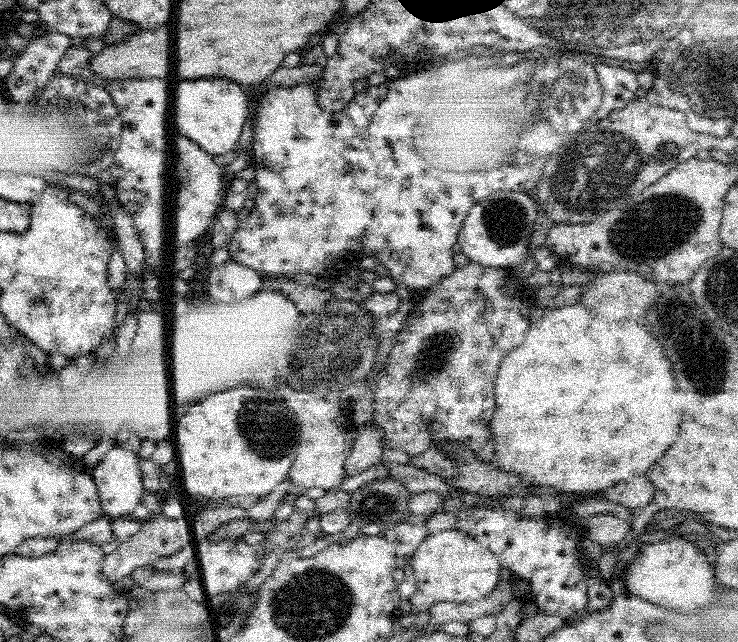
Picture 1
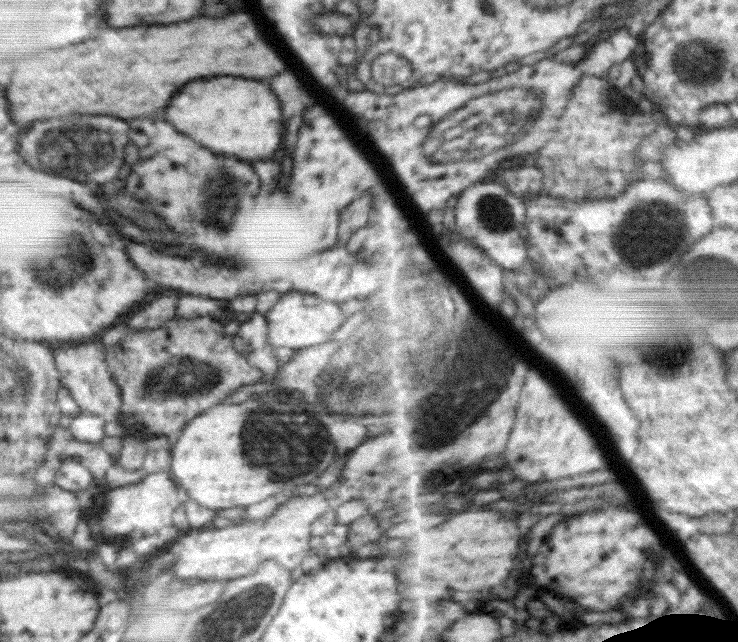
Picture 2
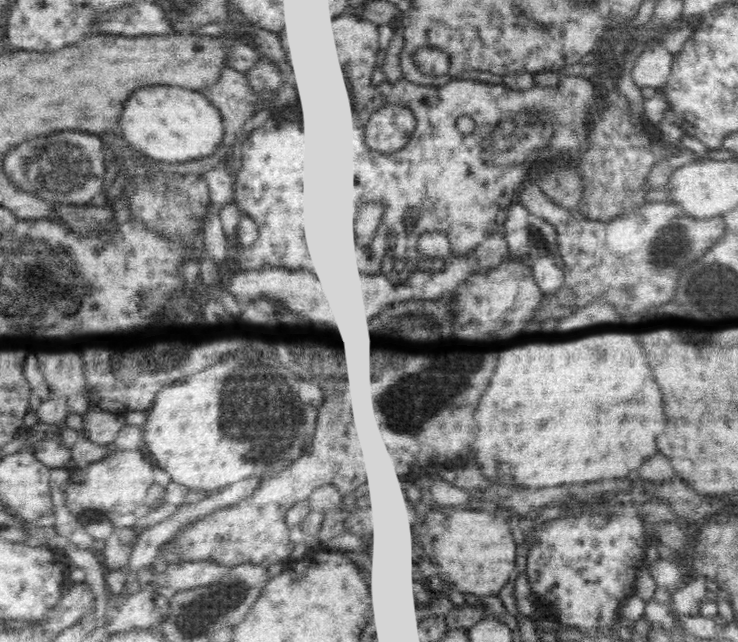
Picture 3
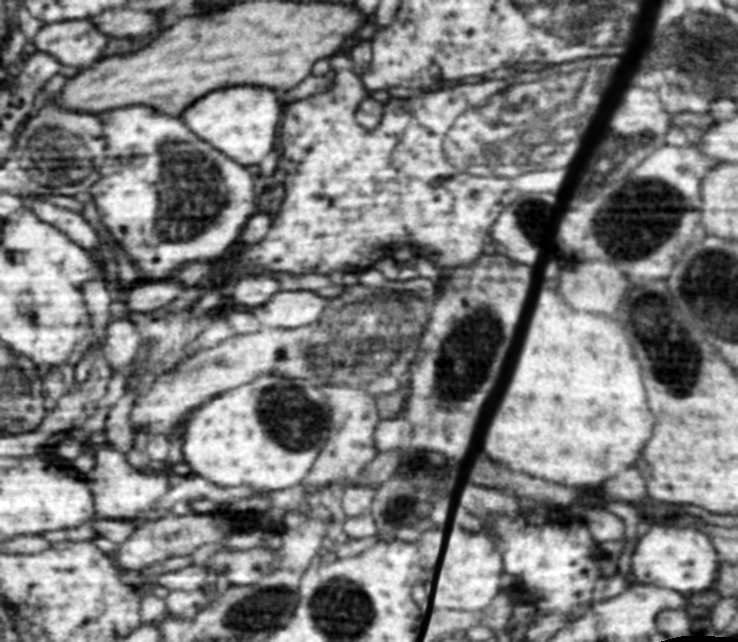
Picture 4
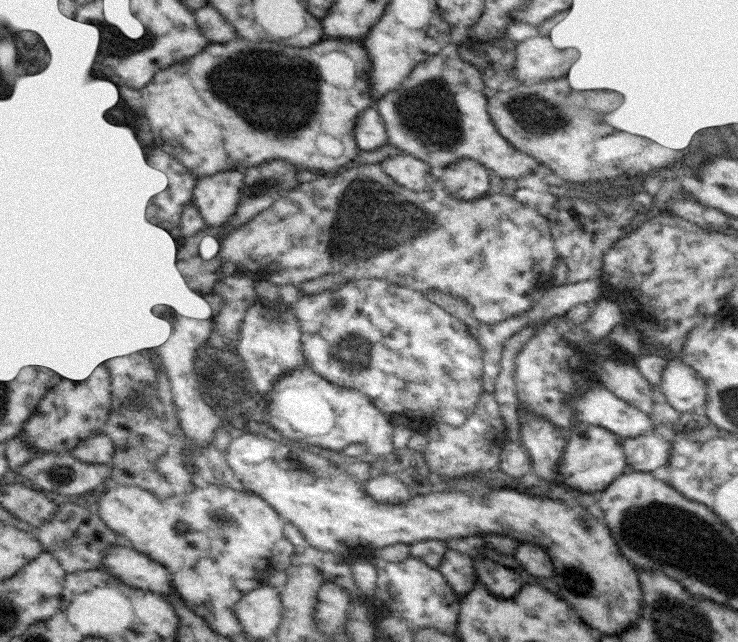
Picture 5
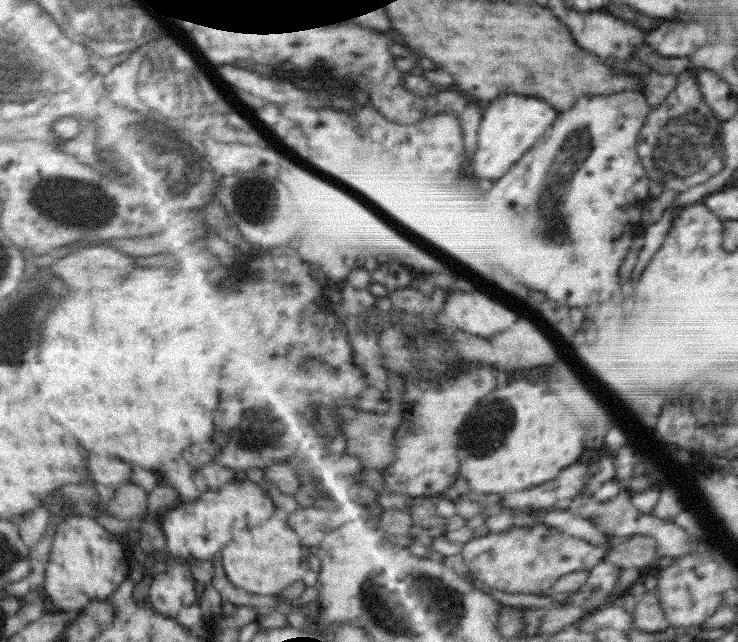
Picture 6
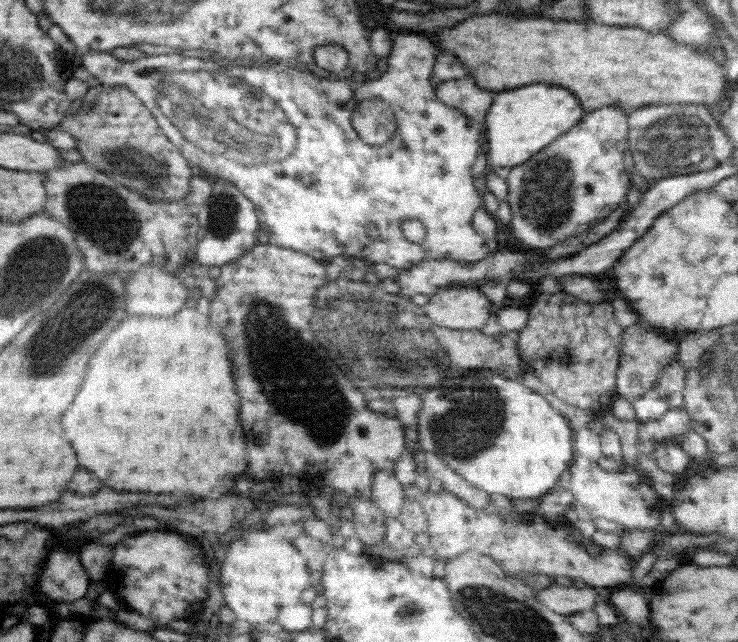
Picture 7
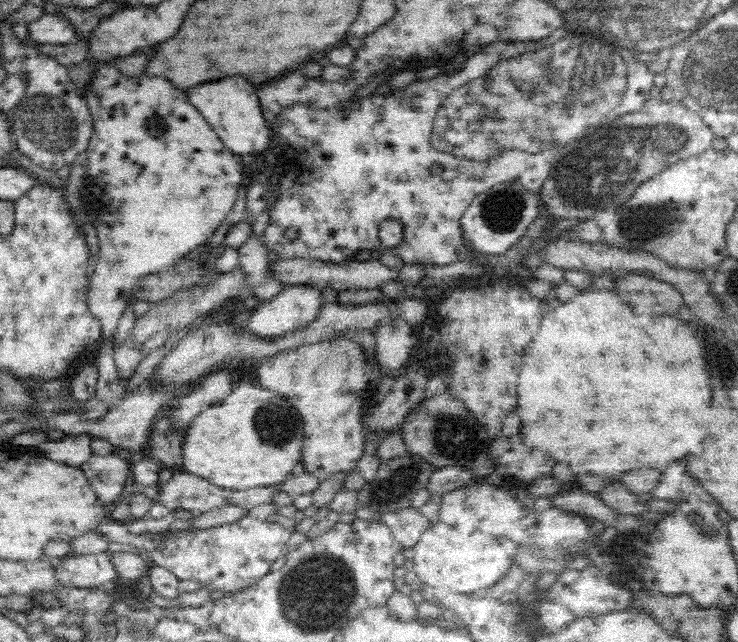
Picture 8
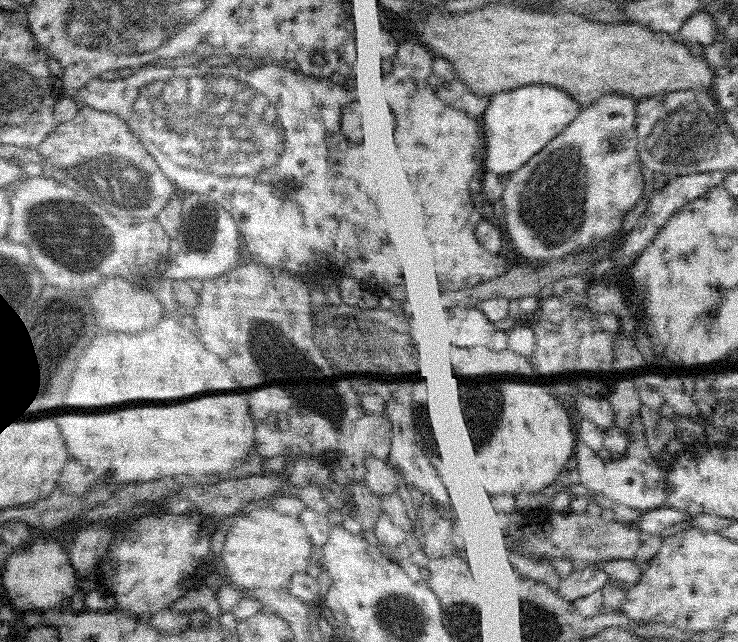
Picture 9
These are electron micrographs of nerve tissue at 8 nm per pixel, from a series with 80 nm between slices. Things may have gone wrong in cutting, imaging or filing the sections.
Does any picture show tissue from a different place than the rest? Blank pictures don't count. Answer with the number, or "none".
5

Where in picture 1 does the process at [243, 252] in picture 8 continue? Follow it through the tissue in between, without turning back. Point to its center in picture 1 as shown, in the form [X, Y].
[230, 284]

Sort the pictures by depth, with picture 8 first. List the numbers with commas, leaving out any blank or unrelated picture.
8, 6, 1, 4, 9, 7, 2, 3

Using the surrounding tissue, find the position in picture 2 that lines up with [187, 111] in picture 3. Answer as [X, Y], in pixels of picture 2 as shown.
[235, 101]

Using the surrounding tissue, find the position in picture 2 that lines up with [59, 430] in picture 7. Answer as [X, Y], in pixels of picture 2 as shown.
[647, 435]

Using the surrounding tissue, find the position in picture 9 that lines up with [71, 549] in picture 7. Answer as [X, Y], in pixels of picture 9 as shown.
[53, 552]

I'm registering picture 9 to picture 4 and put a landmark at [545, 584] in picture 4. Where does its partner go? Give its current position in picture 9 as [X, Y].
[171, 574]

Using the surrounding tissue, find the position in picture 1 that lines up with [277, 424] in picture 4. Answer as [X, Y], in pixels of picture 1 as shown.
[250, 438]

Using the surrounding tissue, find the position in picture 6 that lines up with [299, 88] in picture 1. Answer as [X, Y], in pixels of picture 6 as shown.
[434, 103]

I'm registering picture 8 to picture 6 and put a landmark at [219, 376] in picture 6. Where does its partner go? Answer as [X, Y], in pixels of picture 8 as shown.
[514, 397]

